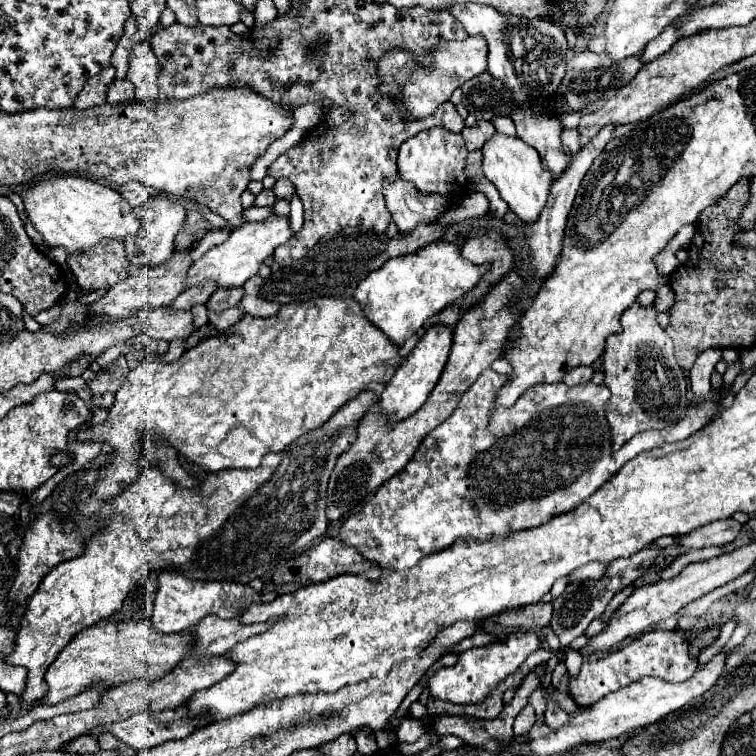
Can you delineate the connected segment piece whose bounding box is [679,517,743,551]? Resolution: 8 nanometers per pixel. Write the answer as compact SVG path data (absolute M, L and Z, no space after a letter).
M719 519L713 521L705 527L699 527L697 531L691 531L689 535L683 535L679 545L685 549L701 549L701 547L711 547L711 545L725 545L737 537L741 531L741 523L735 519Z

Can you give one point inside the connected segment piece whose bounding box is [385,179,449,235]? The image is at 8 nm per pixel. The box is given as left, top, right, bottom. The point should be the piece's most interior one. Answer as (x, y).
(409, 207)

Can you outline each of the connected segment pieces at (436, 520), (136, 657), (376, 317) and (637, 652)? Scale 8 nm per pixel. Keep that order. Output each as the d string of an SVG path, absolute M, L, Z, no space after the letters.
M485 369L479 379L463 393L457 409L437 429L433 429L415 451L413 459L389 481L383 483L373 499L355 515L351 515L339 531L339 541L357 549L369 561L375 561L383 571L409 571L423 557L449 549L459 539L475 539L487 543L495 537L509 537L513 533L541 527L553 517L573 511L589 499L609 477L613 477L623 463L635 455L659 447L663 443L683 441L691 433L703 429L717 411L719 391L713 391L705 403L693 405L681 423L665 431L645 431L629 439L623 449L609 453L609 427L605 421L605 401L609 389L593 381L567 387L565 383L539 383L519 397L513 407L495 407L495 397L509 381L509 375Z
M149 619L121 625L97 623L75 635L71 643L59 653L55 663L47 669L45 681L49 689L41 701L47 705L57 705L97 681L105 681L107 685L127 683L133 679L155 681L181 661L181 655L185 655L185 639L189 639L189 633L157 635Z
M435 241L413 255L389 259L381 269L371 271L371 275L355 287L353 299L361 305L363 315L379 327L391 343L401 347L409 337L417 335L419 329L425 329L433 315L471 291L485 271L487 267L465 263L455 245Z
M651 631L635 637L629 645L621 649L611 649L605 657L589 659L581 665L577 677L569 677L569 695L577 705L593 705L605 695L627 687L643 675L653 675L665 681L687 681L697 671L699 661L689 653L689 639L679 631Z

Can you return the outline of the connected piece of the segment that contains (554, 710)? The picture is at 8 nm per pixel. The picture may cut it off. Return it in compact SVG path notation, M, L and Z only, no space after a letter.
M547 695L547 711L545 711L545 723L549 729L559 729L567 723L567 713L553 701L549 701L549 695Z

